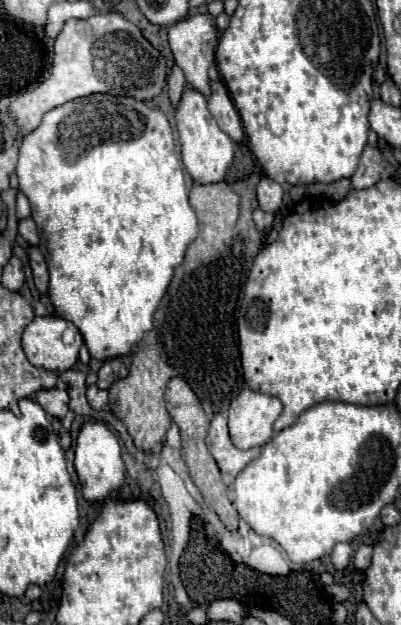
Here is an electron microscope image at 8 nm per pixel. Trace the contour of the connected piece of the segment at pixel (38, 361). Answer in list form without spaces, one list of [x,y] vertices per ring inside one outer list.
[[[54,315],[36,317],[22,335],[22,349],[28,355],[28,361],[36,367],[44,367],[52,371],[66,371],[74,367],[82,345],[83,337],[76,326],[72,325],[68,319],[54,317]]]

